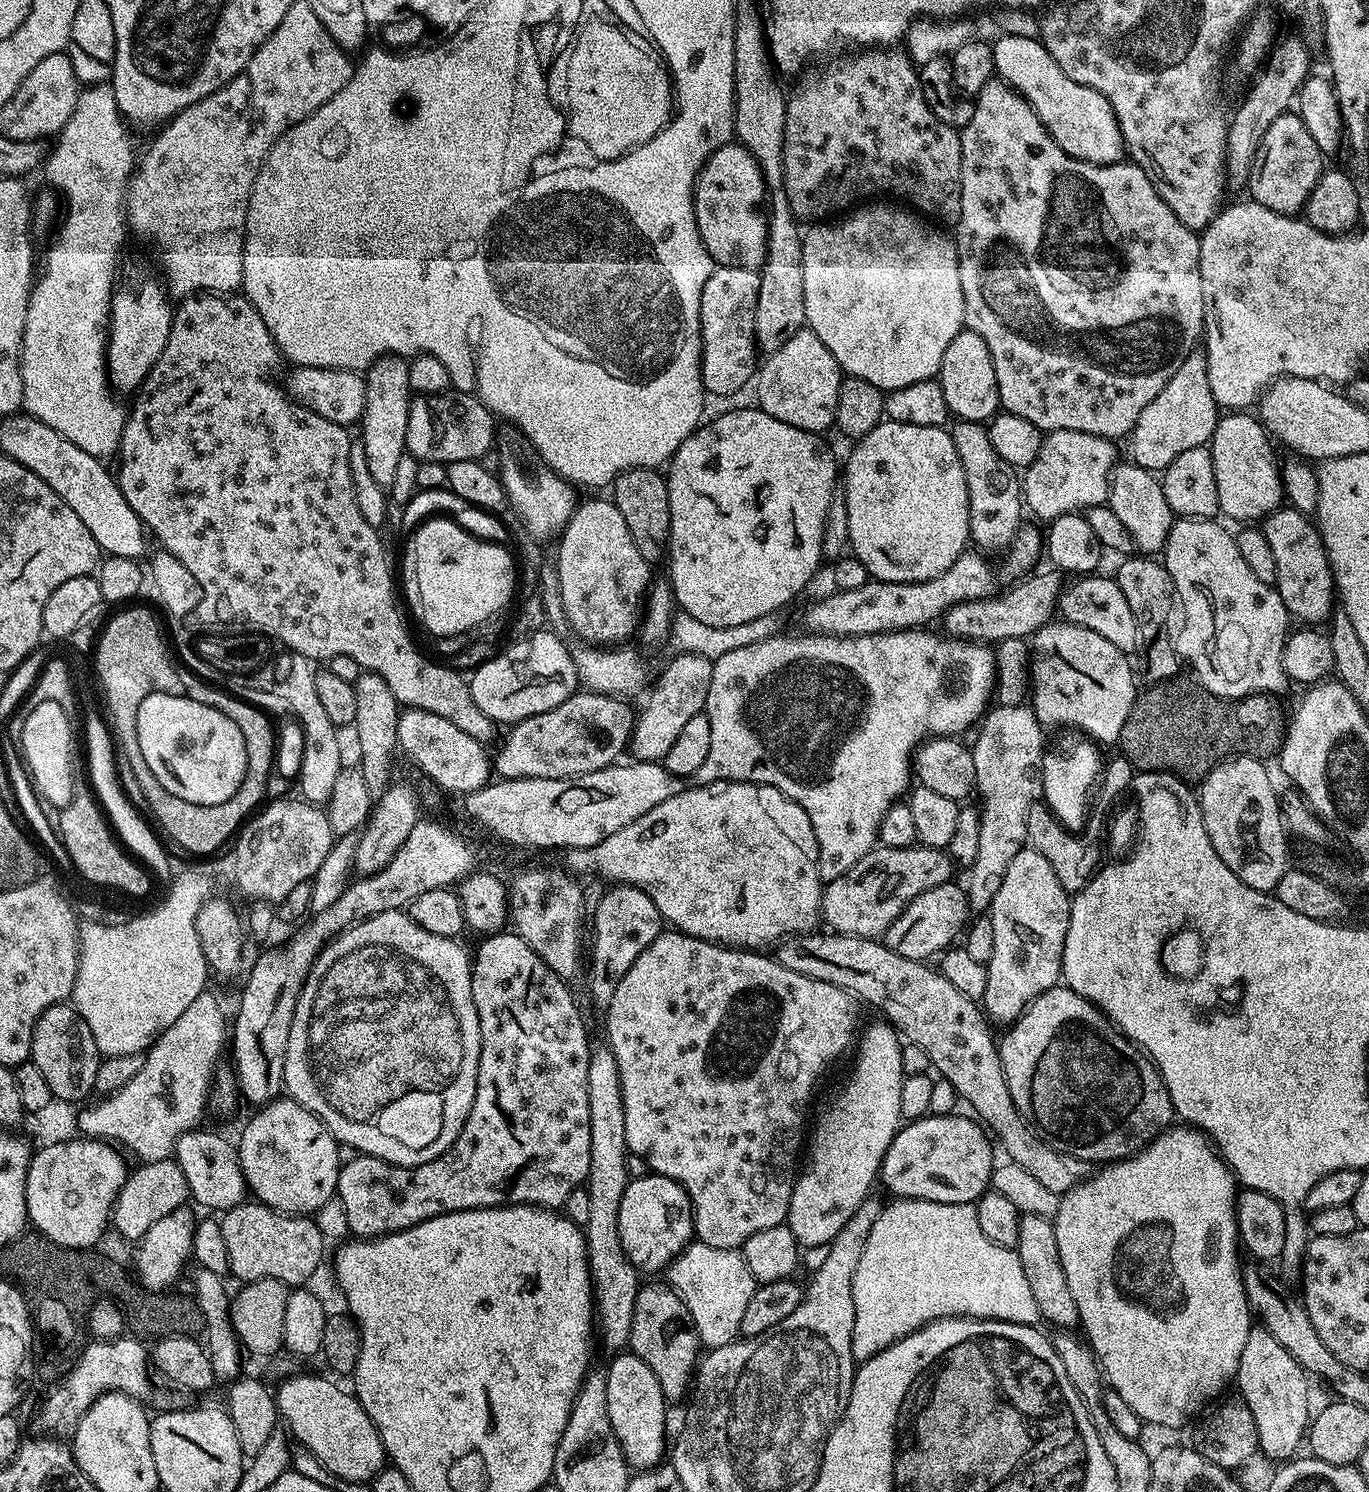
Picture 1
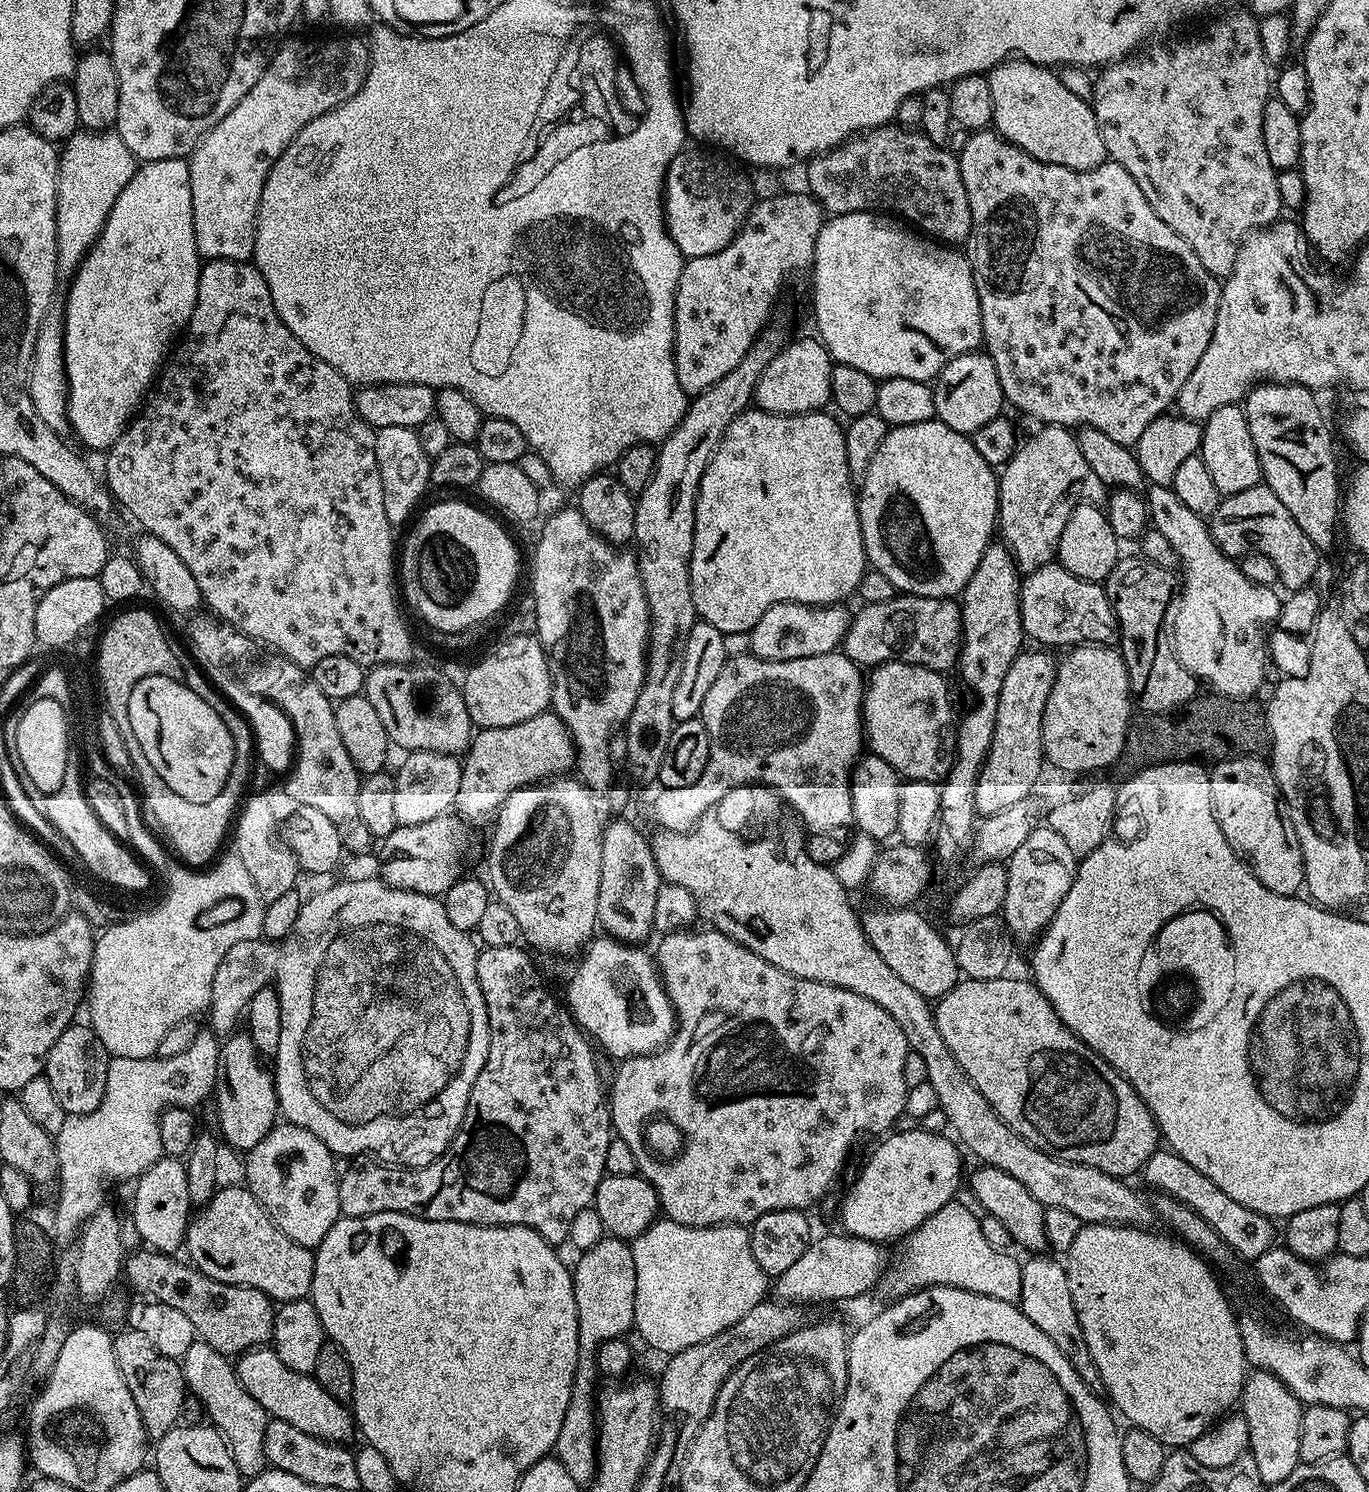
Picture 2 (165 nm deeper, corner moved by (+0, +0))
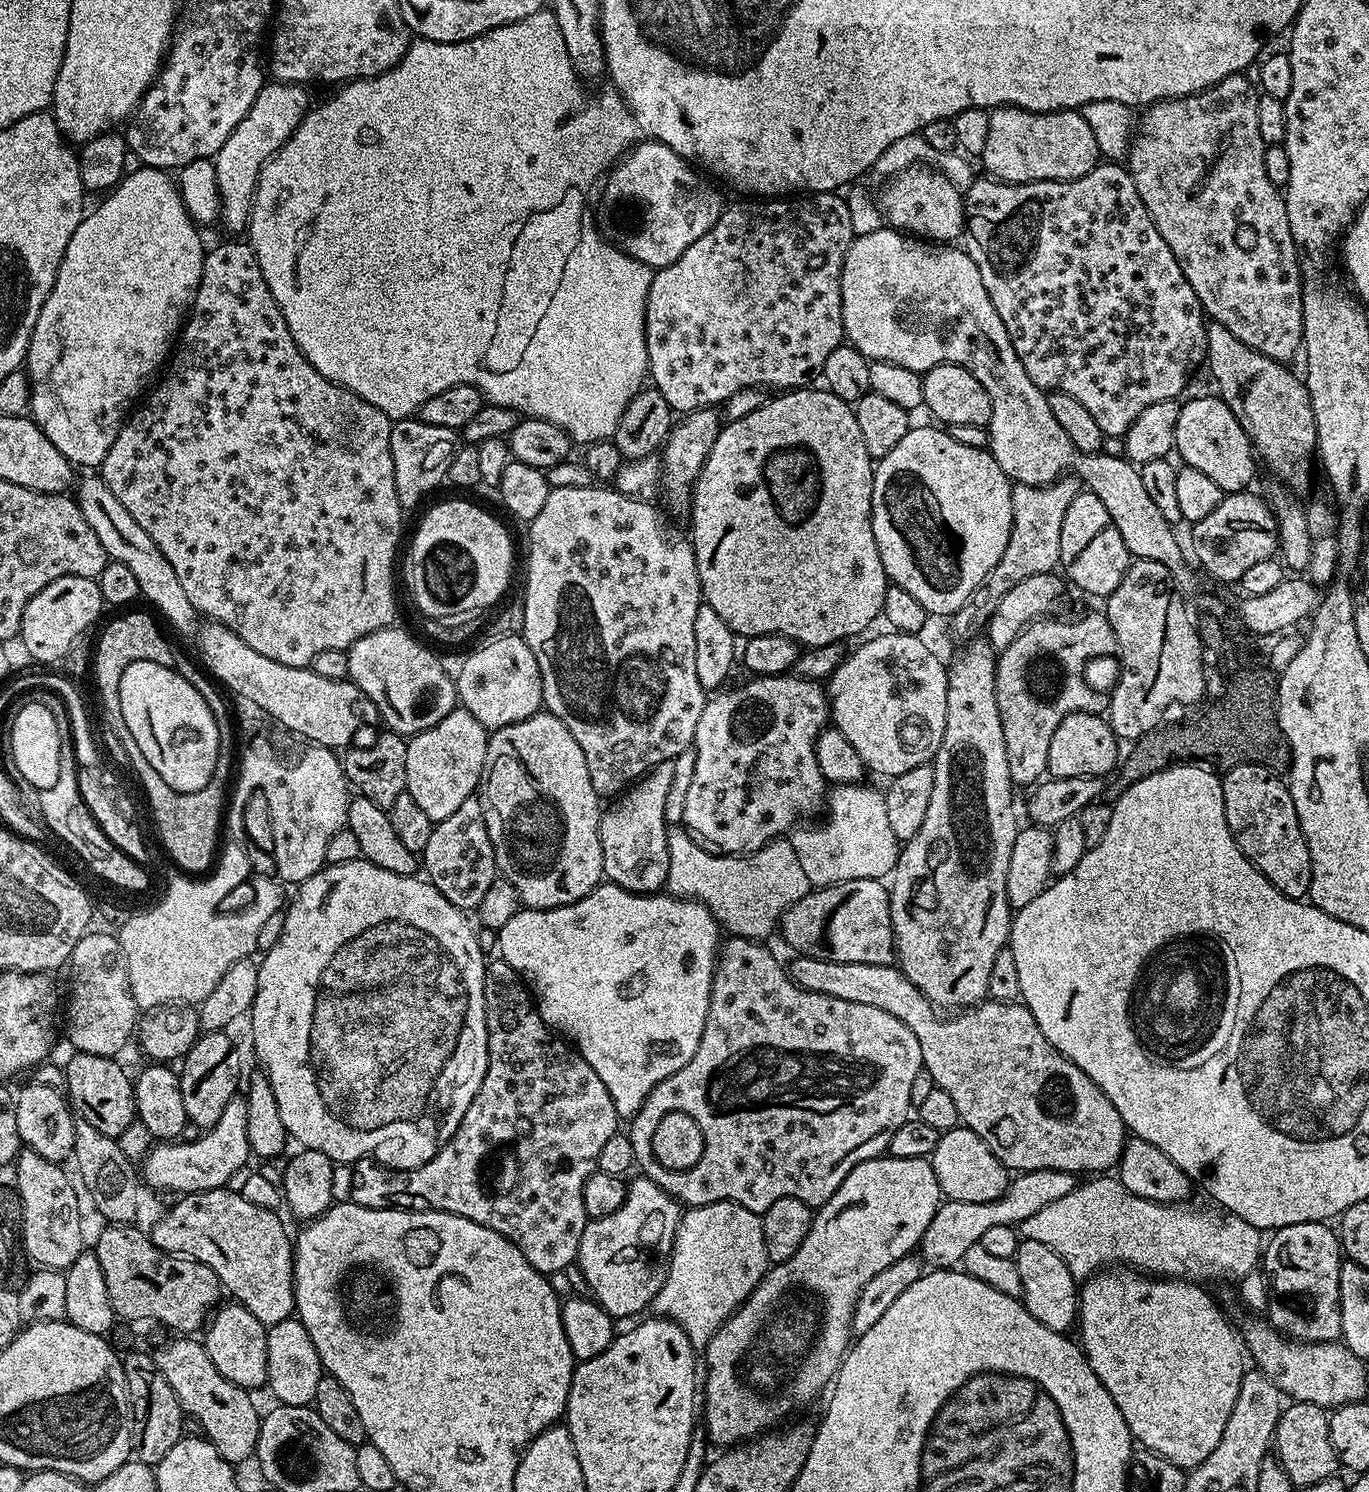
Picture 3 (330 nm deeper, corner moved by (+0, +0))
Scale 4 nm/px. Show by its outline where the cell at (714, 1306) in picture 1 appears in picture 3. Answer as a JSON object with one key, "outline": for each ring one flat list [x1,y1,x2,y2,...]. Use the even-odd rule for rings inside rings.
{"outline":[[729,1200,688,1208,681,1215,680,1224,676,1228,672,1255,666,1261,666,1282,662,1282,662,1290,658,1290,654,1301,655,1315,665,1320,673,1320,678,1326,682,1326,693,1348,703,1350,708,1347,712,1335,755,1290,769,1267,761,1213,746,1210,746,1206,738,1206]]}

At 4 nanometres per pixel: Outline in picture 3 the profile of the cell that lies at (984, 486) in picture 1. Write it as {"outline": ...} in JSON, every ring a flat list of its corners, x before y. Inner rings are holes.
{"outline":[[973,638,963,645,964,648,948,669,948,693,946,694,946,734,942,734,942,746,938,746,935,760,930,767,934,774,934,790,930,790,930,806,926,806,926,818,922,818,922,826,918,826,918,834,914,838,903,841,899,849,895,871,890,876,889,906,890,918,893,926,893,942,895,944,895,963,900,973,918,990,922,990,930,1003,937,1009,952,1008,948,1010,963,1010,973,1007,988,996,990,986,990,970,994,967,994,958,1009,943,1012,935,1012,918,1014,909,1008,902,1006,876,1010,874,1010,850,1014,850,1014,838,1018,831,1016,824,1016,808,1012,805,1012,791,1014,785,1010,778,1010,766,1006,762,1006,738,1002,734,1002,718,998,714,998,698,996,697,996,661,997,649,993,648,987,639]]}

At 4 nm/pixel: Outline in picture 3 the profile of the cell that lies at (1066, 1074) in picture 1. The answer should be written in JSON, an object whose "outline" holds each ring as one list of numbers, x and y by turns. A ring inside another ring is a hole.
{"outline":[[803,954,797,955,795,959,796,961,792,965,790,963,787,965,786,971,799,988,805,988,811,992,821,992,834,998,842,998,846,1002,862,1002,862,1006,878,1006,878,1010,886,1010,886,1014,894,1014,894,1018,898,1018,898,1022,910,1026,914,1038,918,1038,918,1047,922,1050,923,1068,930,1074,930,1078,934,1078,937,1088,946,1090,946,1094,950,1094,950,1098,954,1102,954,1107,957,1108,958,1114,960,1115,960,1124,965,1128,969,1128,974,1134,978,1134,978,1138,982,1138,982,1142,986,1142,986,1146,990,1146,992,1153,1004,1163,1005,1168,1016,1174,1042,1171,1044,1169,1071,1172,1073,1174,1080,1174,1080,1172,1104,1174,1119,1165,1120,1155,1124,1152,1124,1145,1126,1143,1126,1129,1122,1120,1122,1114,1118,1114,1118,1110,1114,1108,1114,1102,1102,1092,1100,1087,1082,1069,1074,1066,1074,1062,1066,1059,1049,1042,1046,1034,1042,1034,1042,1030,1034,1018,1034,1014,1030,1014,1030,1010,1023,1002,1007,1004,1001,1000,988,998,973,1007,965,1008,957,1011,955,1014,949,1015,952,1016,949,1020,943,1020,940,1017,943,1015,924,997,922,990,918,990,918,986,914,986,914,982,910,982,910,978,903,976,900,973,899,967,893,966,892,964,866,965,861,962,830,962,829,960,819,960,813,956,805,956]]}

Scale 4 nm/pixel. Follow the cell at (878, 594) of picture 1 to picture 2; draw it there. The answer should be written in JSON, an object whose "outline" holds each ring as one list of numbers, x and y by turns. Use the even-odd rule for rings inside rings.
{"outline":[[776,603,749,632,751,655,764,661,792,661,835,651,844,640,852,616,843,605]]}

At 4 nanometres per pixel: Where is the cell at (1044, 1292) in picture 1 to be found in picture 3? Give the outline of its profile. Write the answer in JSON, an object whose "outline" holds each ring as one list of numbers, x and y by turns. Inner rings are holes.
{"outline":[[963,1126,951,1128,949,1132,939,1133,936,1145,932,1148,930,1163,938,1178,941,1193,949,1200,958,1202,992,1203,1007,1190,1010,1181,1009,1169,974,1134]]}

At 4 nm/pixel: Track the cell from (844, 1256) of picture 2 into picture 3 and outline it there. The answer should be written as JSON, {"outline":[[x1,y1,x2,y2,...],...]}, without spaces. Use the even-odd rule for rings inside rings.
{"outline":[[1044,1169,1019,1173,1009,1181,1008,1188,1003,1195,992,1203,958,1202,947,1199,935,1212,930,1226,927,1227,926,1234,920,1240,918,1250,921,1259,936,1270,955,1267,963,1261,970,1246,979,1243,982,1234,986,1234,990,1227,1018,1226,1026,1218,1030,1218,1030,1215,1042,1210,1043,1206,1057,1201,1058,1198,1065,1197,1077,1187,1077,1184,1077,1179,1071,1172]]}

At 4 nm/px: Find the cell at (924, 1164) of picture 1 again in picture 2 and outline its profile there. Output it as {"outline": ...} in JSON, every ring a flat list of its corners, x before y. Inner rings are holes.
{"outline":[[924,1126,912,1127,916,1128,908,1128,905,1132,893,1131,885,1135,877,1143,881,1144,873,1150,872,1157,865,1162,860,1177,853,1182,852,1189,849,1190,848,1197,840,1208,840,1220,844,1223,842,1228,847,1235,875,1242,896,1239,899,1241,938,1210,942,1210,942,1206,957,1199,956,1191,960,1188,961,1149,951,1139,948,1141,946,1137,939,1136,936,1132,927,1132]]}

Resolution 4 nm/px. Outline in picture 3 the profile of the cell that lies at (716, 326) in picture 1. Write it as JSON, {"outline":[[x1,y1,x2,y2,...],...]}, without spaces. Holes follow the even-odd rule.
{"outline":[[814,192,799,198,756,198,753,201,753,204,729,203,721,212,718,222,714,222,714,226,706,230,706,234,702,234,702,238,698,238,698,242,694,242,686,254,682,254,670,266,659,269,650,282,644,315,648,374,651,383,660,391,662,398,666,398,673,413,687,414,699,408,723,405,730,394,738,394,738,390,747,388,795,390,811,385,815,381,812,379,815,376,817,379,823,373,830,350,845,343,840,283,844,259,854,239,847,199,836,192]]}

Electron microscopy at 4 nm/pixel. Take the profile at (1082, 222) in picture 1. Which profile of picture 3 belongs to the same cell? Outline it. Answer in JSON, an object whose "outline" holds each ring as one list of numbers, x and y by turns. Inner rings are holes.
{"outline":[[1101,162,1097,164,1093,172,1077,180,1043,180,1042,182,1026,182,1025,184,1007,184,1006,181,995,179,987,174,981,175,981,177,981,180,980,177,973,179,971,186,963,193,966,236,967,239,972,239,969,244,966,244,966,250,970,254,970,258,974,258,974,266,978,266,978,274,982,274,982,282,986,285,986,294,990,294,990,302,994,302,994,310,998,310,998,318,1002,318,1002,322,1006,326,1006,334,1010,334,1010,342,1014,346,1014,354,1018,354,1018,362,1022,362,1026,374,1030,374,1030,382,1034,382,1034,386,1043,388,1047,393,1061,392,1062,394,1070,394,1070,398,1078,398,1078,402,1082,402,1082,406,1086,406,1086,410,1090,410,1094,422,1098,422,1098,426,1104,431,1105,436,1124,437,1134,420,1138,418,1138,414,1142,414,1142,410,1146,410,1146,406,1154,406,1154,402,1162,402,1163,400,1176,400,1179,397,1179,392,1187,386,1188,375,1195,370,1196,364,1203,365,1205,363,1208,354,1208,325,1206,313,1200,304,1198,294,1194,294,1194,286,1190,286,1190,282,1186,282,1186,278,1182,274,1182,266,1178,266,1178,258,1174,258,1166,238,1162,238,1162,234,1158,234,1127,167,1116,162]]}

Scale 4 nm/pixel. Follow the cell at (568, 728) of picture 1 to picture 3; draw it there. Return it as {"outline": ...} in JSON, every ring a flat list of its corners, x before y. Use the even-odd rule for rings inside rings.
{"outline":[[479,799,462,802,450,818,435,821,430,842,426,842,426,850,422,853,422,872,446,902,465,910,479,909,486,890,490,890,498,878,494,846,488,837]]}

